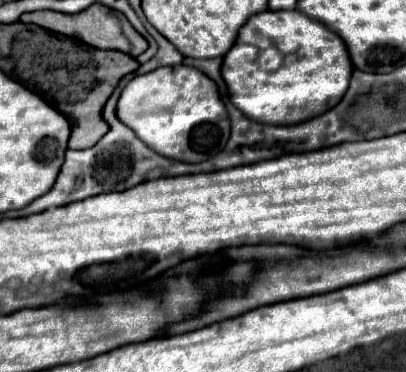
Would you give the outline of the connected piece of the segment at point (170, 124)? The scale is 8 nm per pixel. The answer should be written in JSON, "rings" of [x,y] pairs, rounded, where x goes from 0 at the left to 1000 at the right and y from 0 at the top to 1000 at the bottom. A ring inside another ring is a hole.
{"rings":[[[406,177],[367,199],[333,204],[298,247],[288,317],[392,419],[485,441],[534,419],[564,376],[564,317],[539,269],[534,231],[485,183]]]}

